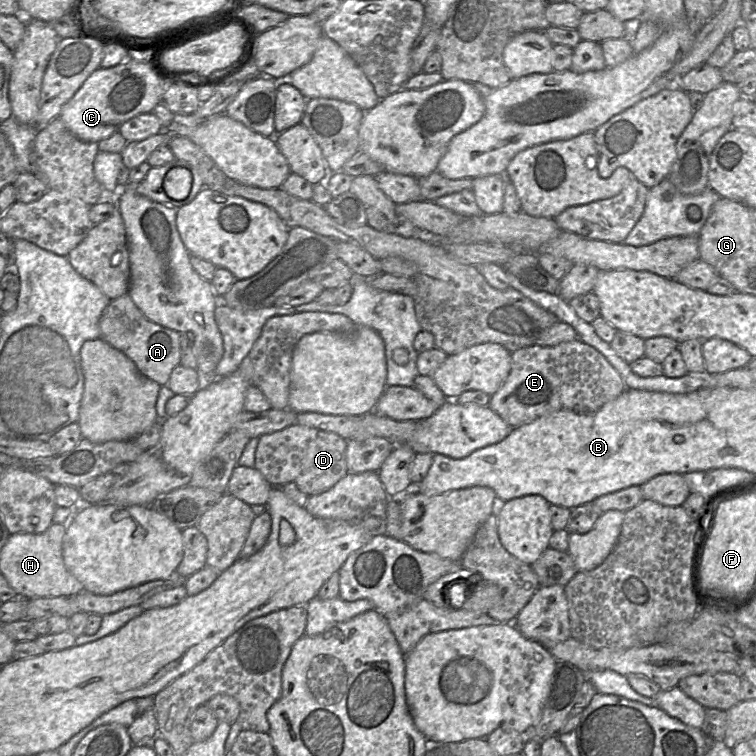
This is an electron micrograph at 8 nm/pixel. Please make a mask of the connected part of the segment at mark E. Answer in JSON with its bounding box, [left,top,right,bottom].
[488,339,627,428]

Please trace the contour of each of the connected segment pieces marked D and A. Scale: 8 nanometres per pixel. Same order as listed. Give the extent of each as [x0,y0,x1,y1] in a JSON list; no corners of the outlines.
[[254,424,348,496],[99,293,181,386]]

